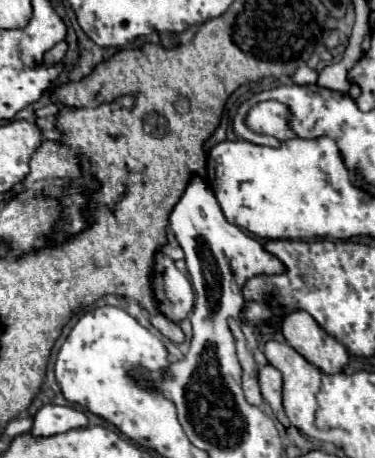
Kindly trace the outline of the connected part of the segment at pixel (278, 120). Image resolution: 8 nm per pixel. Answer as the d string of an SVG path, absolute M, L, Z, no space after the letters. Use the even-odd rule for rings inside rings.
M277 100L255 104L249 110L245 124L257 134L275 136L281 142L295 138L295 132L291 130L291 122L289 122L289 108Z

